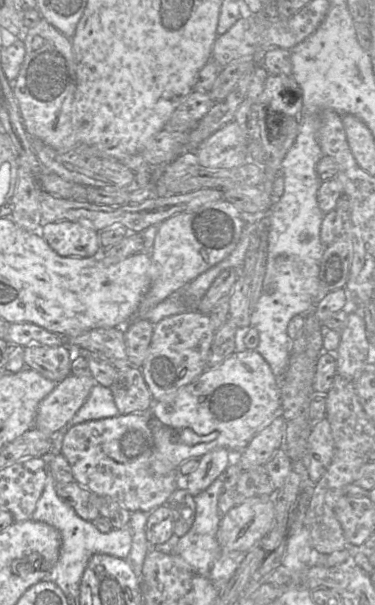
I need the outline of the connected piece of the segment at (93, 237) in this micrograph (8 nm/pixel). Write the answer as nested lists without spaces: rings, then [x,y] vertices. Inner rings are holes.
[[[72,221],[44,224],[41,235],[50,247],[63,257],[96,257],[102,251],[99,232]]]

